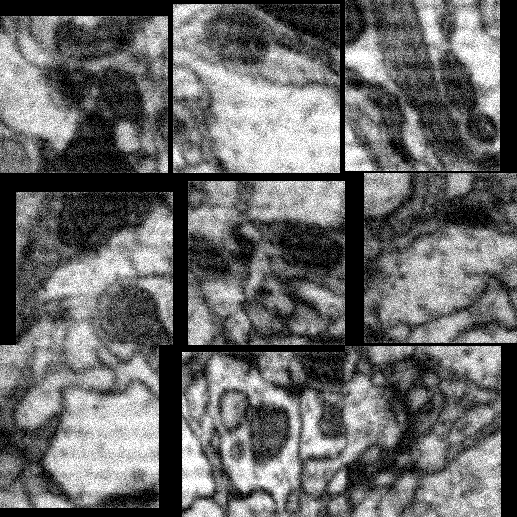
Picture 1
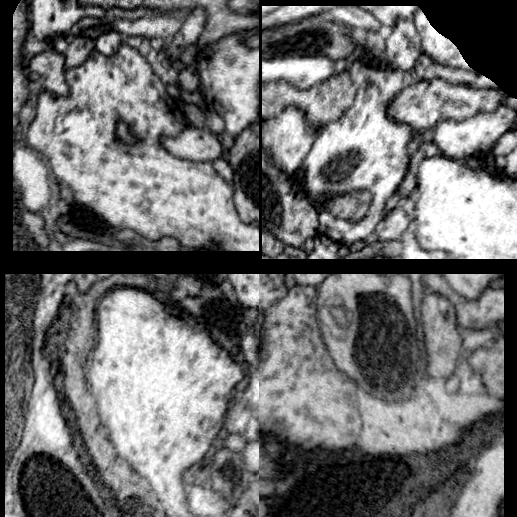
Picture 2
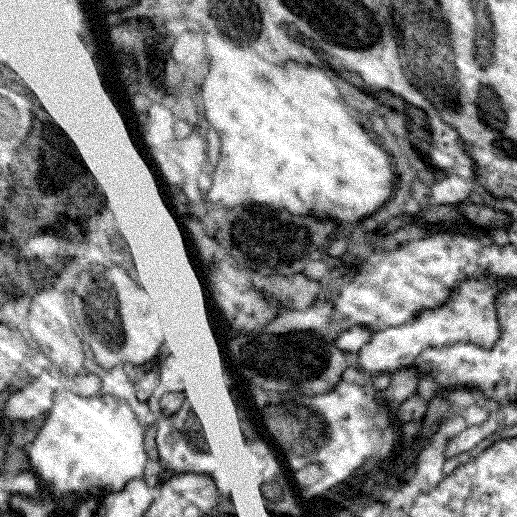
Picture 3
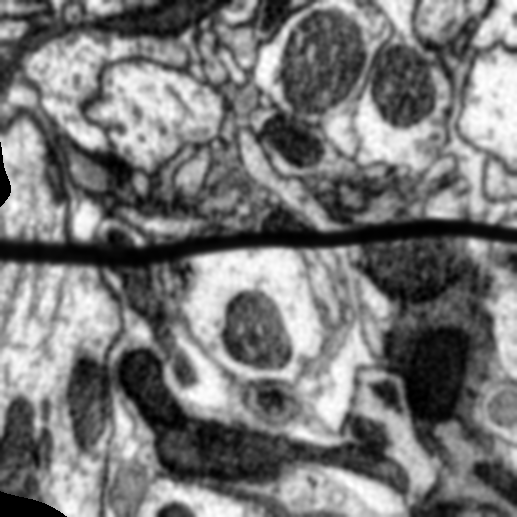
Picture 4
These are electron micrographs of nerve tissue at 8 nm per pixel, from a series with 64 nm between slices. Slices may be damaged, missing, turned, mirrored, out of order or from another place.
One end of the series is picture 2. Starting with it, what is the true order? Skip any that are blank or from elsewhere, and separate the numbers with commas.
2, 1, 3, 4

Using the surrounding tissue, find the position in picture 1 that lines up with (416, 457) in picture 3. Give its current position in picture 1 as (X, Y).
(423, 439)

